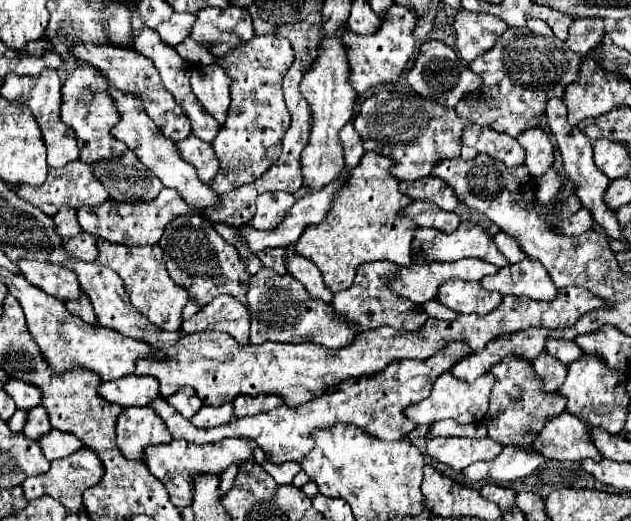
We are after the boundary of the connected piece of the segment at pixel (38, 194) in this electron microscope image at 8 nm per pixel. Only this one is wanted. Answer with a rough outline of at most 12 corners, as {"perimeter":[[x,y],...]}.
{"perimeter":[[79,160],[19,194],[53,216],[65,204],[99,206],[109,192]]}

